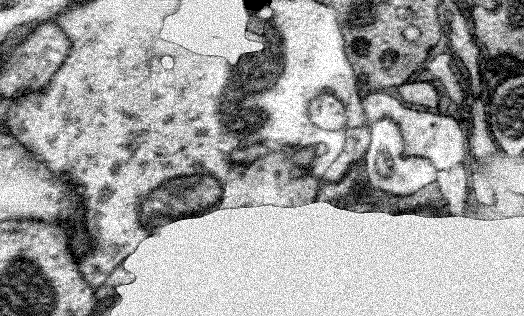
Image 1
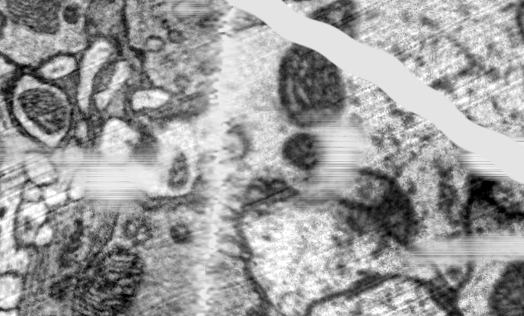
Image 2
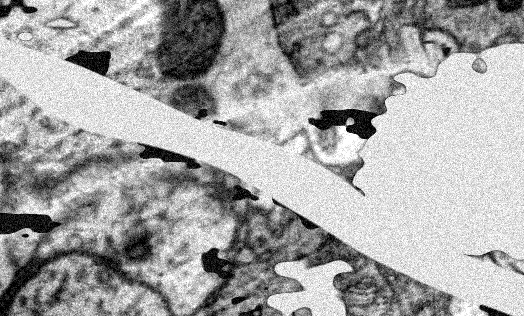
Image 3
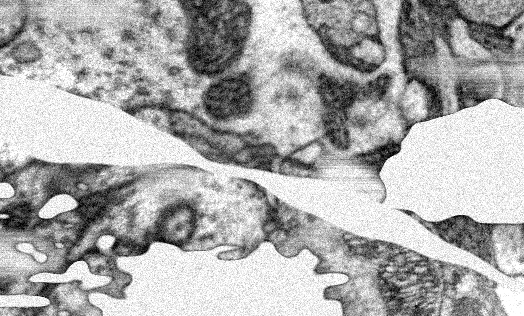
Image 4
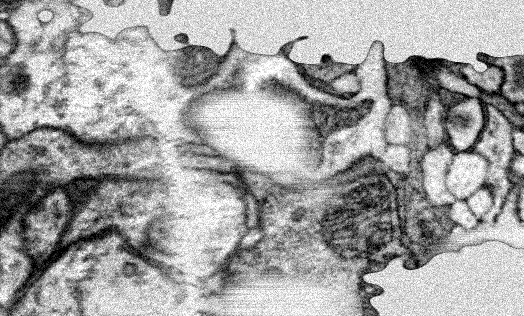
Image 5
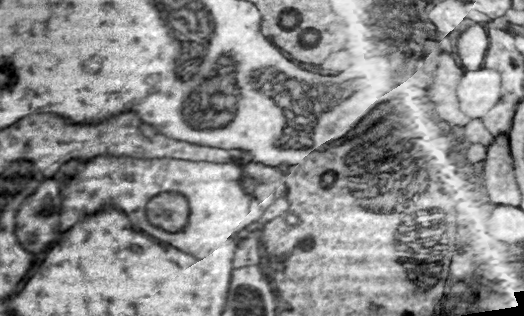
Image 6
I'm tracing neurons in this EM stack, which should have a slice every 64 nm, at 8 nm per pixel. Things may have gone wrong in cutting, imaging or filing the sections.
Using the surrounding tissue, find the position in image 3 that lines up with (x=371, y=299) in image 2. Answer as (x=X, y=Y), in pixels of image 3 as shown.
(x=101, y=286)

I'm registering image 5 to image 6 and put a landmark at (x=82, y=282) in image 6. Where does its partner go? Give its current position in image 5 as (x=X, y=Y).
(x=76, y=294)

